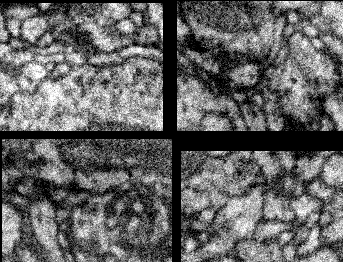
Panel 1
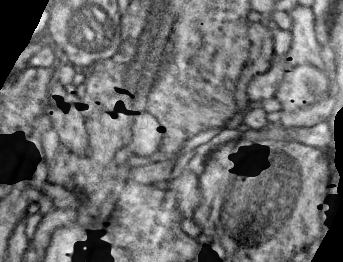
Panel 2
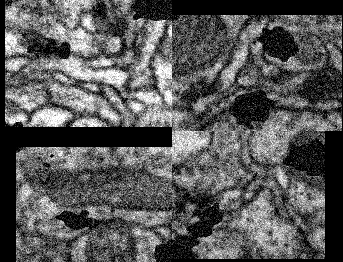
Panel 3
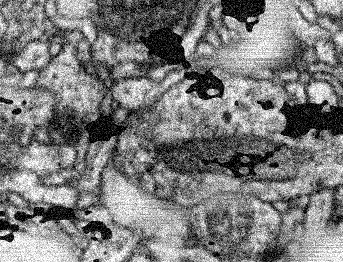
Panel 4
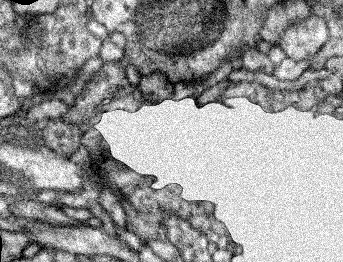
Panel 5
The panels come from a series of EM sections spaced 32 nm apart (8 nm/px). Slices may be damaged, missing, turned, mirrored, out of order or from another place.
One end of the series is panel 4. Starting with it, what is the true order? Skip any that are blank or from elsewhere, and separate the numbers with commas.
4, 3, 1, 2, 5

